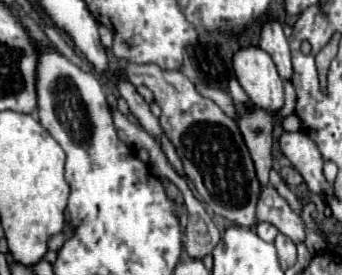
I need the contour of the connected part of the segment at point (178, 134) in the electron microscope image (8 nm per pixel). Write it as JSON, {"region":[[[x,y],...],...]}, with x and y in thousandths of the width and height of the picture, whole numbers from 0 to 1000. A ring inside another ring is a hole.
{"region":[[[368,229],[357,244],[386,309],[427,309],[450,338],[450,367],[474,404],[468,455],[480,491],[515,535],[544,636],[567,665],[591,731],[632,782],[649,782],[690,818],[743,825],[754,811],[749,738],[766,673],[743,629],[743,593],[708,513],[708,491],[696,484],[690,440],[673,433],[626,367],[591,353],[567,302],[526,258],[485,258],[450,229]]]}

